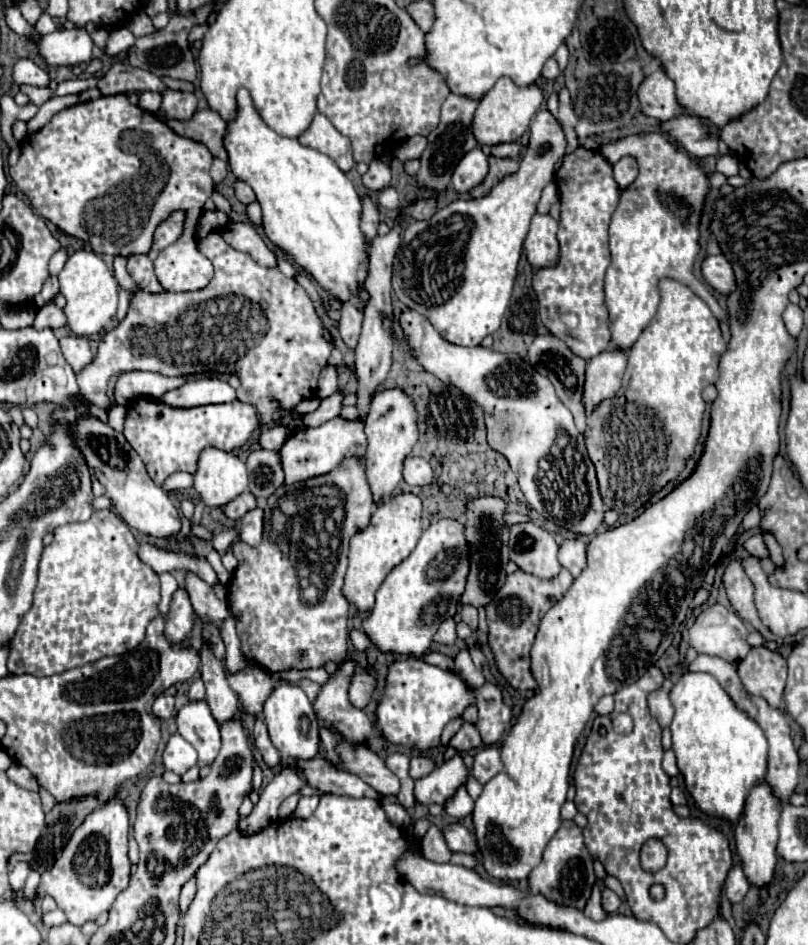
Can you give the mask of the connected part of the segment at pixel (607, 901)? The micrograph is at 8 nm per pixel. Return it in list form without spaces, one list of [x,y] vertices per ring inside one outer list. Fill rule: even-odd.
[[[605,889],[601,903],[603,903],[603,909],[605,909],[607,913],[617,913],[617,909],[619,909],[619,905],[621,905],[621,899],[619,899],[611,889]]]

